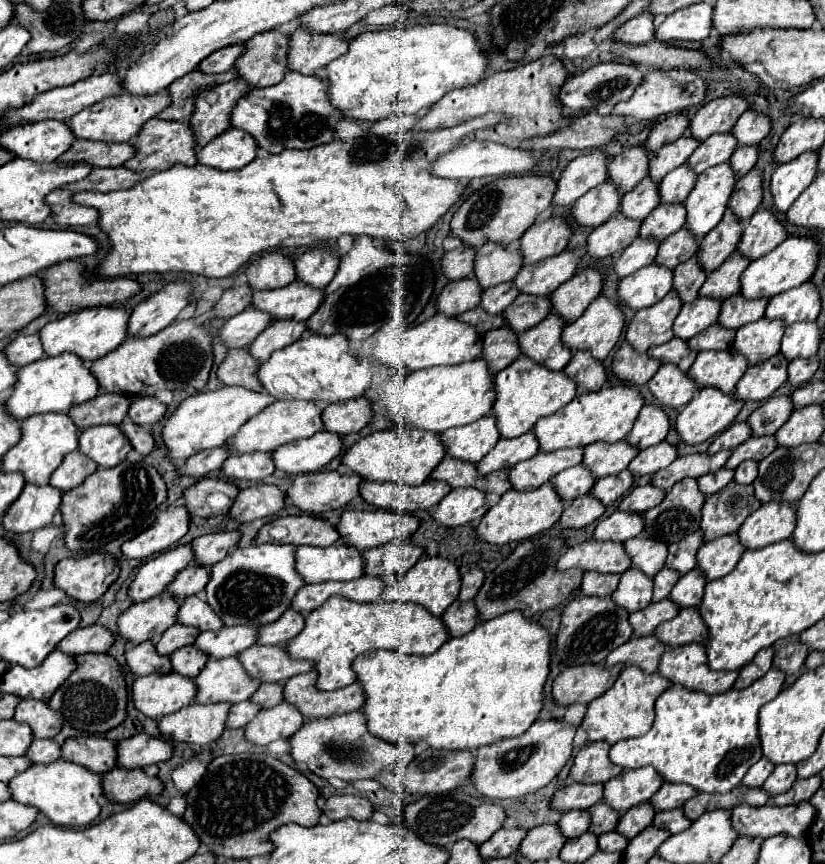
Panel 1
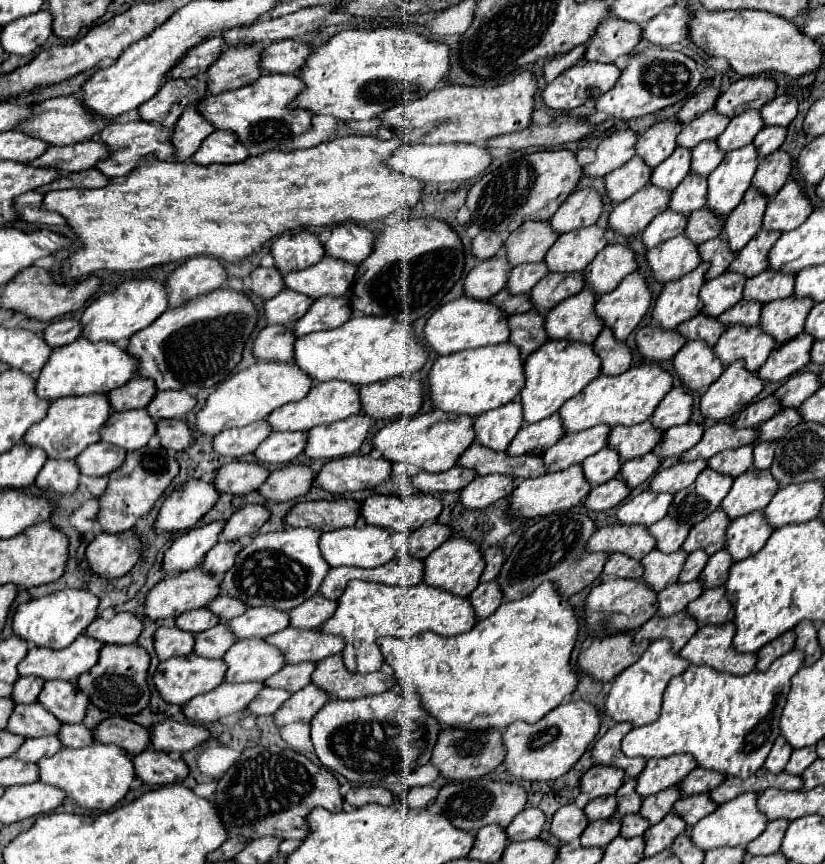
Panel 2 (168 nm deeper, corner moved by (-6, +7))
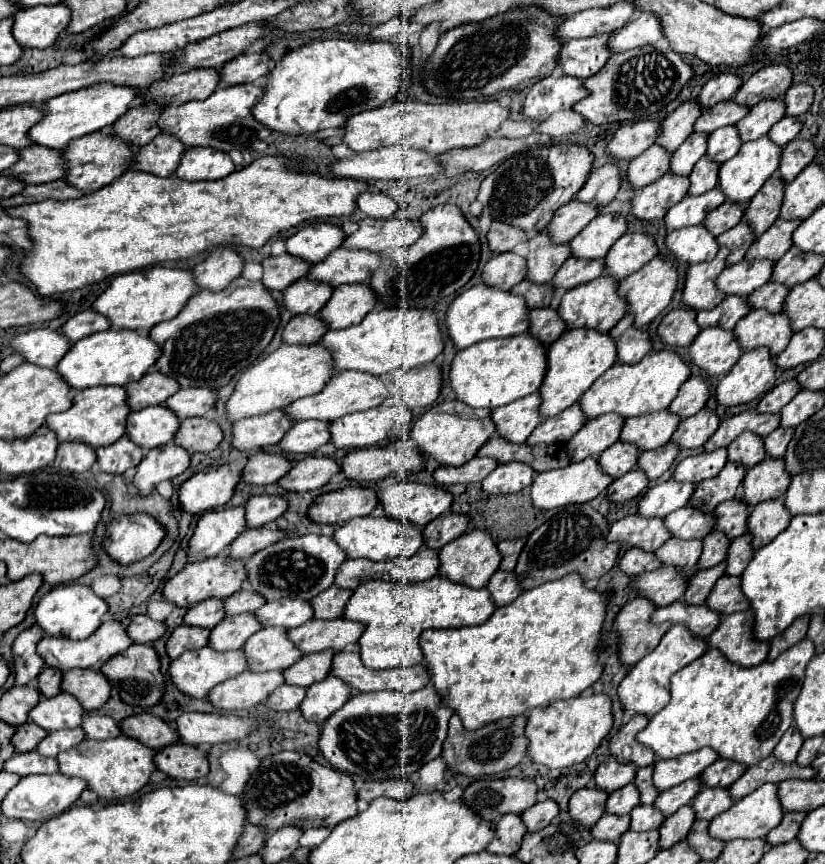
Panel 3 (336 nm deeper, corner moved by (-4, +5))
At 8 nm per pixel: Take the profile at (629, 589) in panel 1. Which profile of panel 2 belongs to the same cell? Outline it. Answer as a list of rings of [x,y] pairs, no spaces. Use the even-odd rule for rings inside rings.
[[[653,549],[651,553],[647,553],[641,559],[643,565],[643,583],[649,589],[655,589],[655,593],[659,593],[661,589],[665,589],[667,585],[675,583],[679,577],[679,571],[683,567],[687,553],[685,551],[677,551],[677,553],[659,553],[657,549]]]

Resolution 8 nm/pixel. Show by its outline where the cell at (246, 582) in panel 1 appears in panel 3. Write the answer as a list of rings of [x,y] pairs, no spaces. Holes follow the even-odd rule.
[[[297,535],[297,537],[285,537],[283,541],[265,547],[263,551],[255,553],[251,559],[245,561],[247,567],[247,587],[255,589],[257,593],[261,593],[267,601],[273,599],[281,599],[281,597],[291,597],[291,599],[313,599],[315,595],[319,595],[321,591],[329,589],[335,581],[337,569],[341,567],[341,563],[347,561],[347,553],[331,539],[331,537],[323,537],[323,535]]]

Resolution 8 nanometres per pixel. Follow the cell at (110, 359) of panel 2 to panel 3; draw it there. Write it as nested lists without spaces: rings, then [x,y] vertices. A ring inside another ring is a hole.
[[[109,329],[87,335],[85,339],[73,343],[71,351],[57,365],[57,371],[73,389],[87,389],[95,385],[125,387],[131,381],[139,381],[149,371],[149,367],[155,365],[159,357],[161,357],[161,347],[149,335],[141,335],[137,331]]]

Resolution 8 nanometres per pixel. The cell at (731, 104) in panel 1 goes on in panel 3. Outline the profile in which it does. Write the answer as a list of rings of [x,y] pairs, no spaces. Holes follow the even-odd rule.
[[[767,65],[753,73],[739,93],[735,95],[735,101],[741,105],[757,105],[763,99],[779,99],[785,95],[785,91],[793,85],[793,73],[785,65]]]

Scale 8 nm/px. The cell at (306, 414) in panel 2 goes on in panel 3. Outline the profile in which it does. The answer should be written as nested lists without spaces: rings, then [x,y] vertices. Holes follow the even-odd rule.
[[[341,371],[323,387],[321,393],[297,399],[297,403],[291,403],[285,411],[289,411],[289,417],[293,417],[295,421],[303,421],[303,419],[333,421],[333,419],[339,419],[347,413],[373,409],[373,407],[381,405],[387,395],[389,395],[389,389],[381,377],[365,375],[363,371]]]

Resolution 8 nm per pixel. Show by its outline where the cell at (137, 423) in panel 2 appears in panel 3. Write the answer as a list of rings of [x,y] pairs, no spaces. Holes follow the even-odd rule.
[[[165,405],[145,407],[145,409],[129,415],[127,435],[143,451],[149,451],[153,447],[169,443],[175,437],[179,423],[181,423],[179,417]]]

